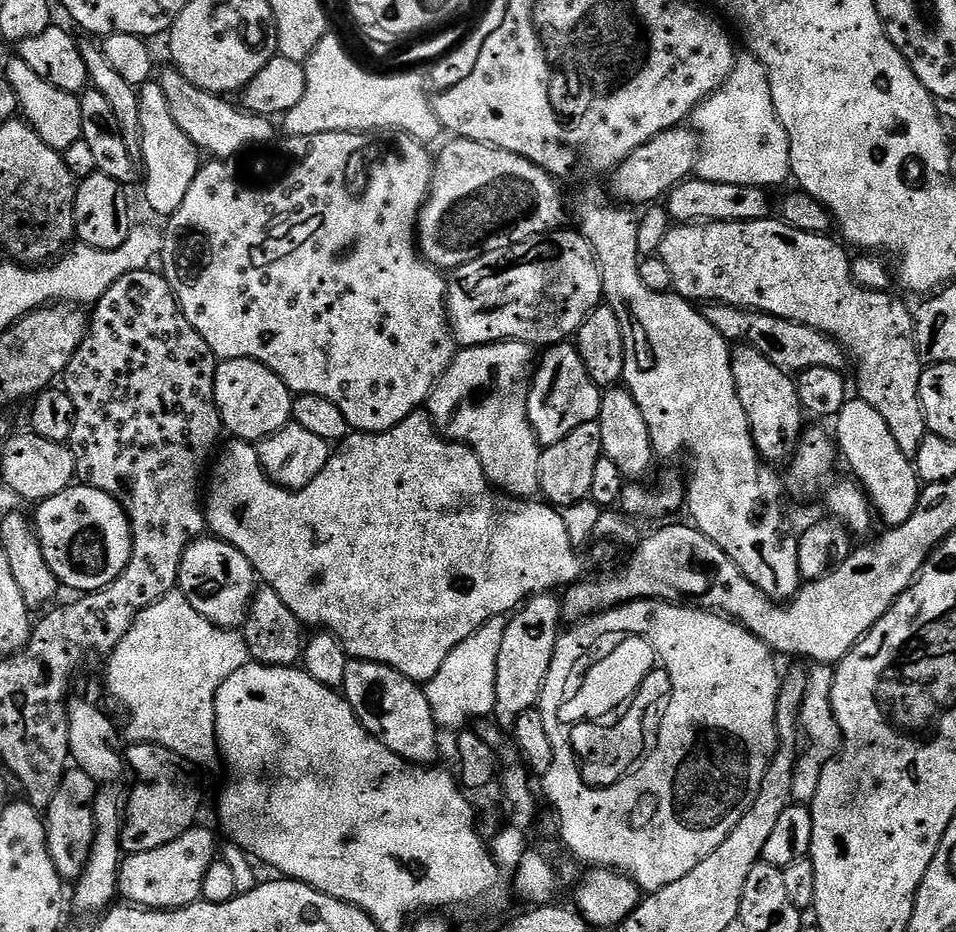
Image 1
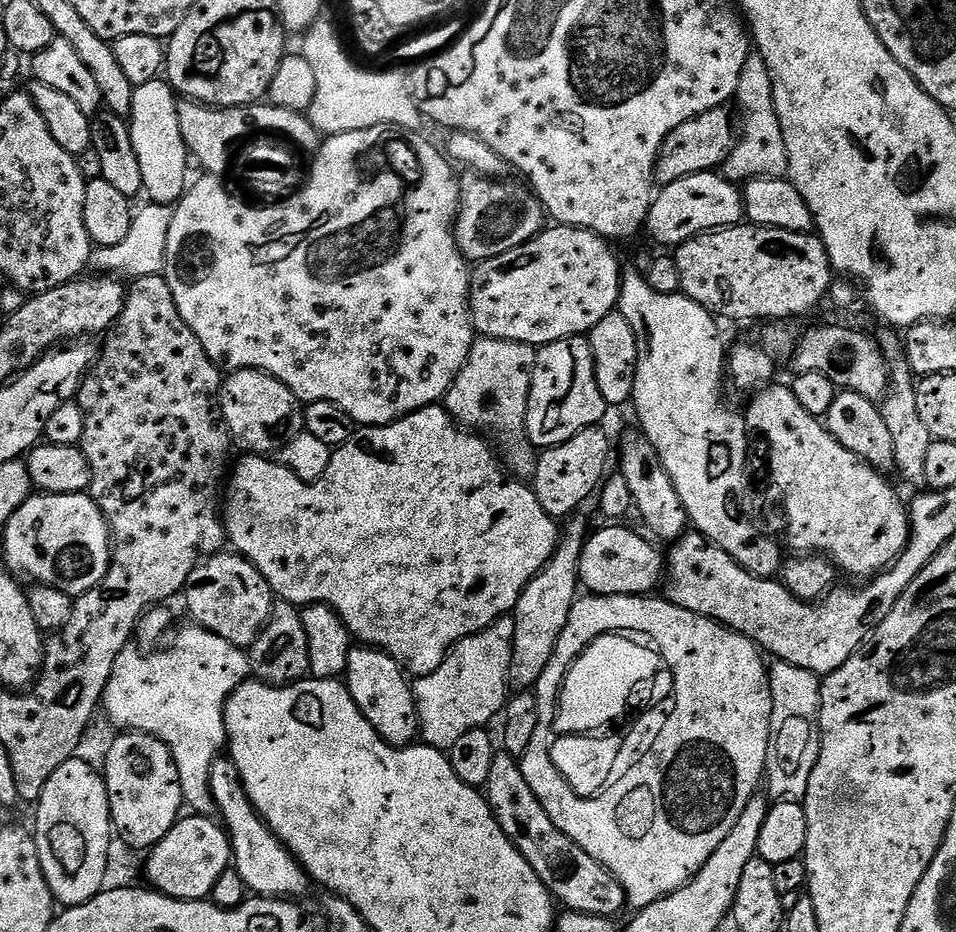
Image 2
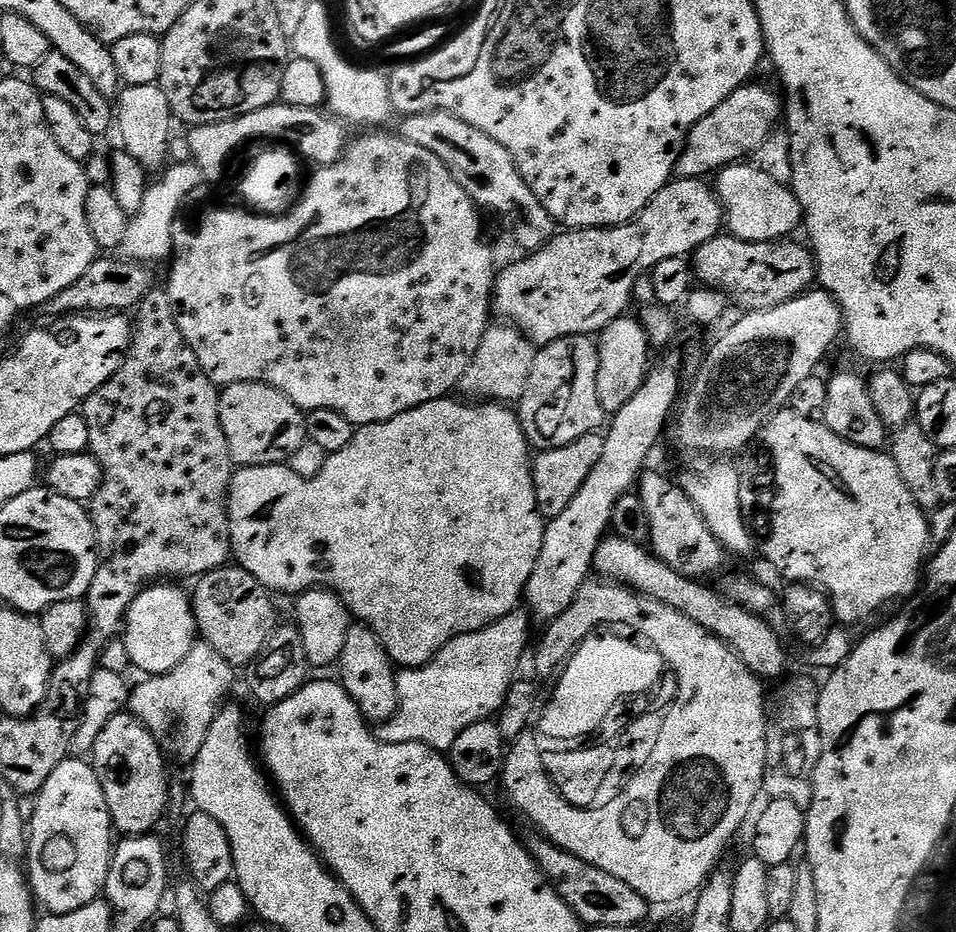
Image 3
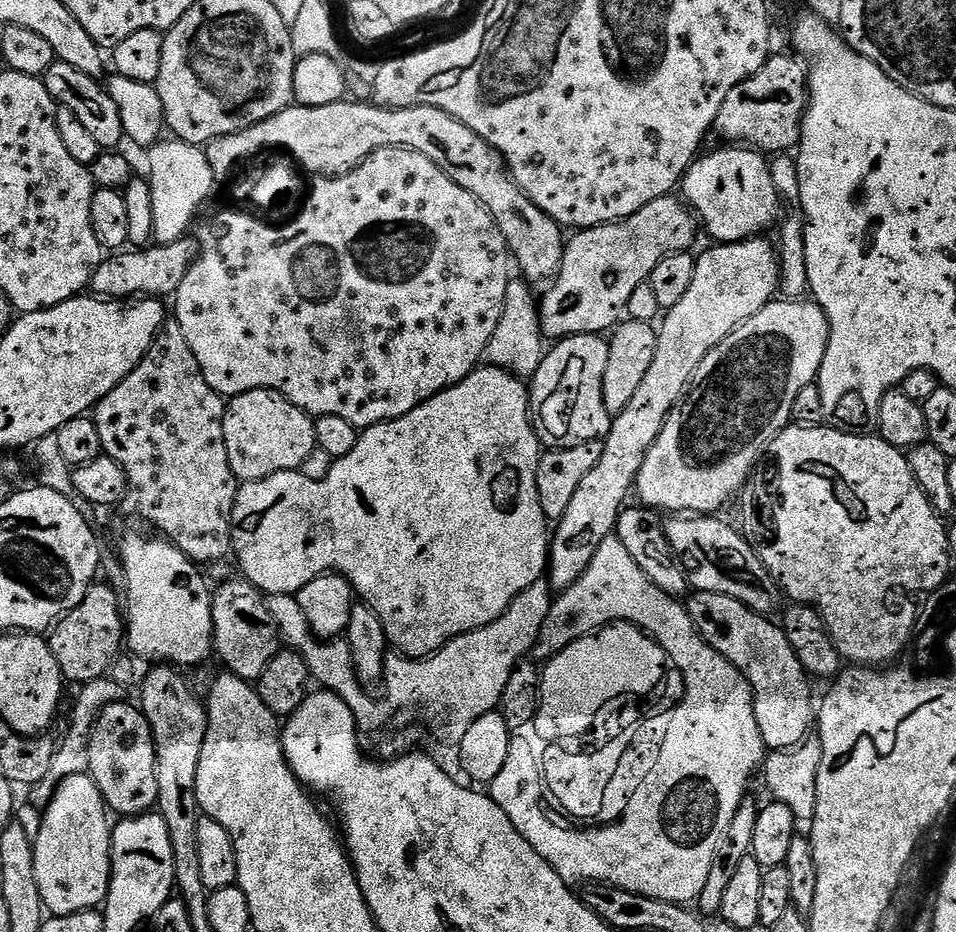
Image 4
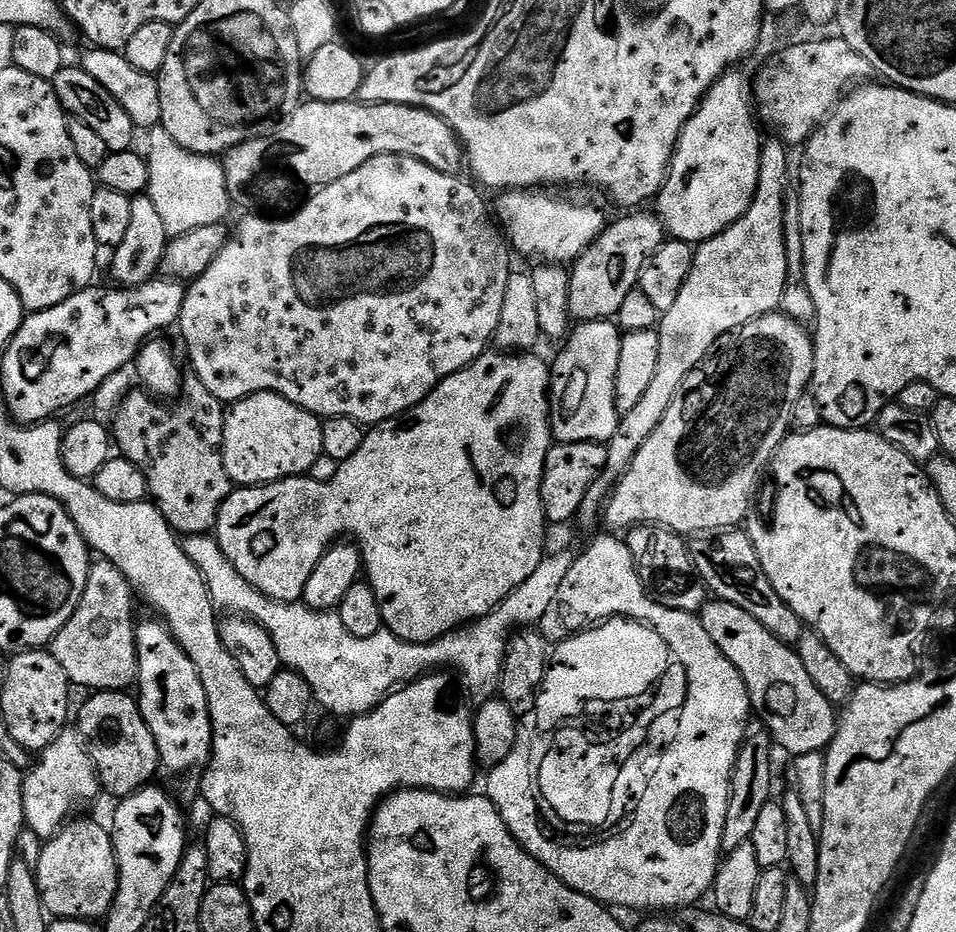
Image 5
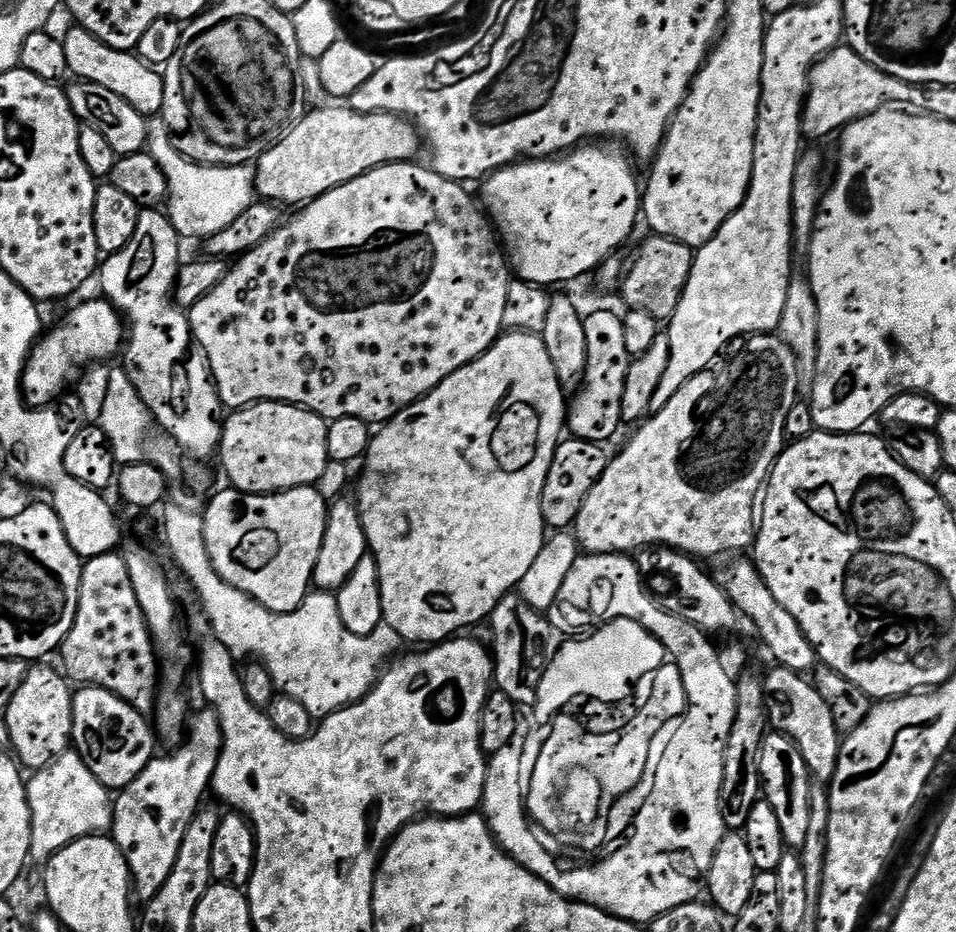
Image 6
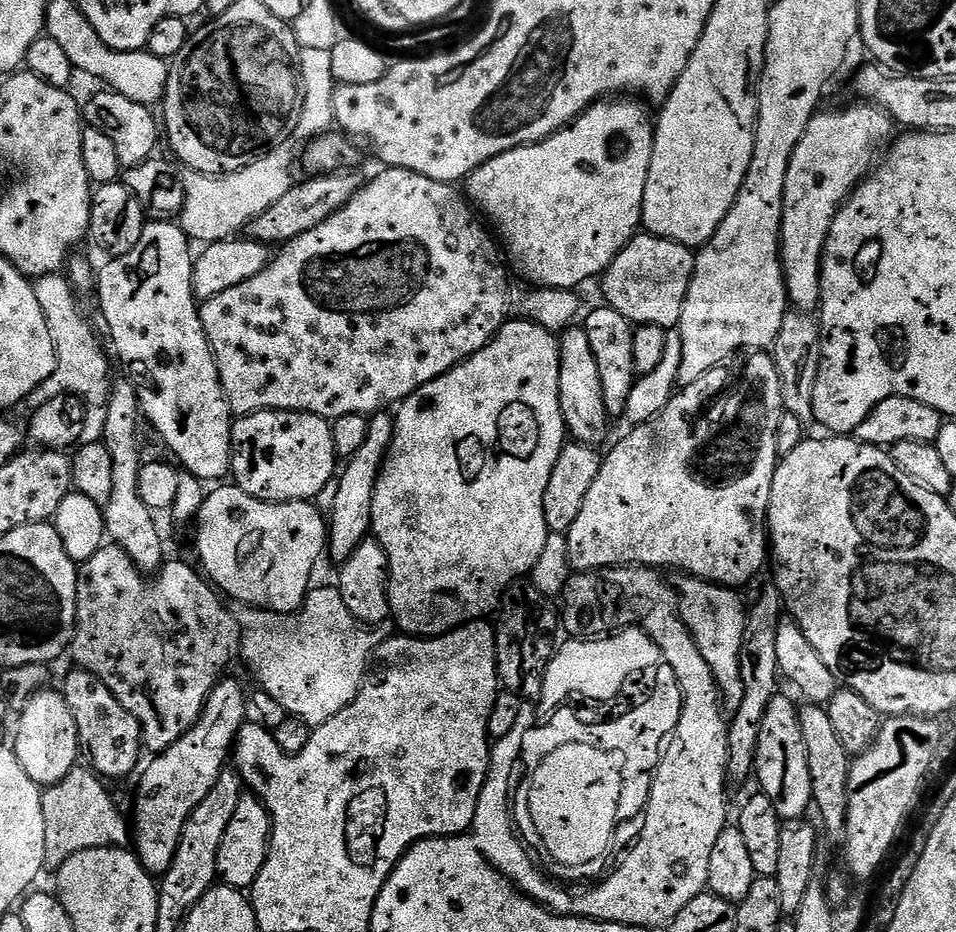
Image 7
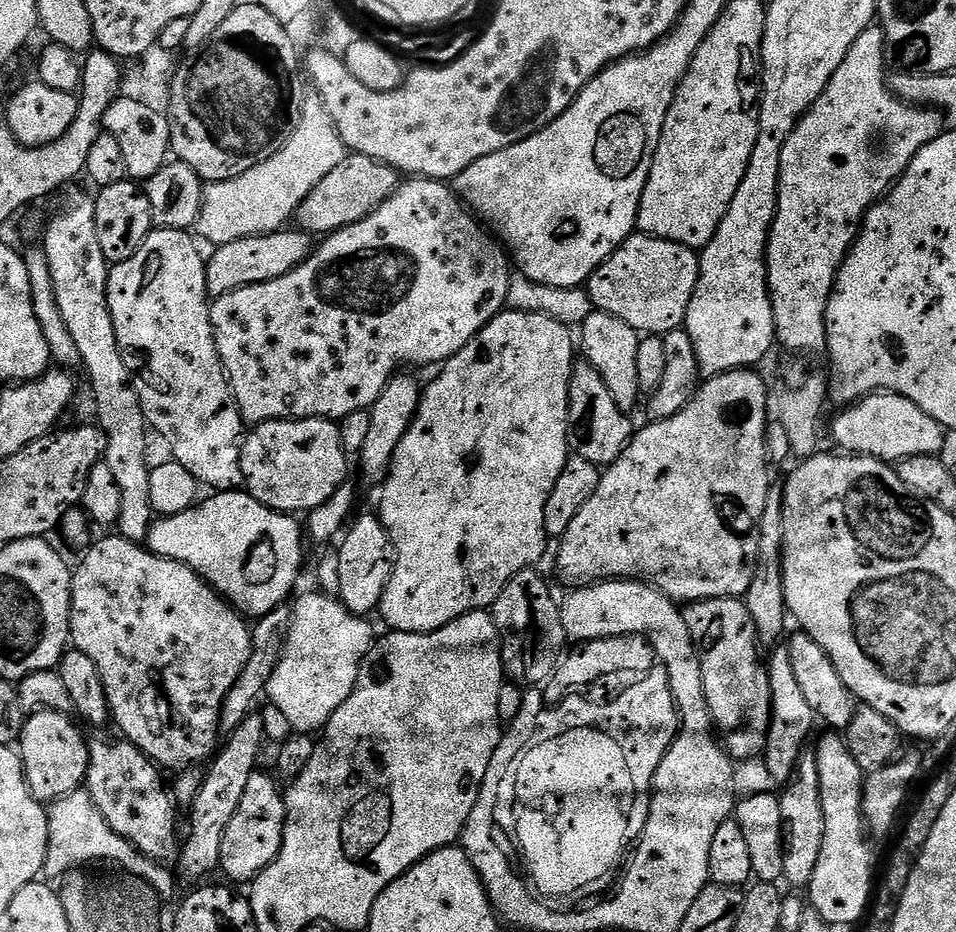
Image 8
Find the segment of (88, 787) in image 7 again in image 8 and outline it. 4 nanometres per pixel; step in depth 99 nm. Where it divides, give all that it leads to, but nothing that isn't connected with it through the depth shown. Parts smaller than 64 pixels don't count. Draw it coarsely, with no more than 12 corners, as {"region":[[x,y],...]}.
{"region":[[87,789],[47,809],[43,877],[115,860],[161,899],[173,874],[106,822]]}

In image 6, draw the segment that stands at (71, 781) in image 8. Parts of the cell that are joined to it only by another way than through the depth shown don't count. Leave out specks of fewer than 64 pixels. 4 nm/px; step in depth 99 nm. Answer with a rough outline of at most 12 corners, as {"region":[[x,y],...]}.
{"region":[[29,667],[2,716],[29,770],[72,744],[73,689]]}

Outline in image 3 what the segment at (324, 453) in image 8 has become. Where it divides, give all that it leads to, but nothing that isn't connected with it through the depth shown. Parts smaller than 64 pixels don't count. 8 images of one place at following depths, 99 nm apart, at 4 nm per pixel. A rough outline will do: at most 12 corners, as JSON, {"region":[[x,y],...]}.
{"region":[[223,385],[233,465],[291,461],[308,422],[282,390]]}

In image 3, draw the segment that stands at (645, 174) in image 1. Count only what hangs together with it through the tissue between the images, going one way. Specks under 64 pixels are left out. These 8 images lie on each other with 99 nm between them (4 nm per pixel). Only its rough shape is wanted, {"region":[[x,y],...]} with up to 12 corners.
{"region":[[749,82],[692,127],[685,180],[747,161],[769,143],[782,100]]}

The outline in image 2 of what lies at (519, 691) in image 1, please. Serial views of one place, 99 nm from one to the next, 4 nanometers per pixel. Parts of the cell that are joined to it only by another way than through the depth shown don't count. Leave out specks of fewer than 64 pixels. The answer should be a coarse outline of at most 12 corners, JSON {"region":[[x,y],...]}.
{"region":[[563,525],[556,553],[522,590],[508,678],[539,680],[578,598],[588,528]]}

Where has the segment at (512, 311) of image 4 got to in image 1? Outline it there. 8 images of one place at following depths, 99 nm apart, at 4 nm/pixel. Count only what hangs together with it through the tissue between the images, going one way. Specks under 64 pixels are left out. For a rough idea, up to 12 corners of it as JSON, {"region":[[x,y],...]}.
{"region":[[533,345],[461,347],[426,411],[493,488],[540,492]]}

